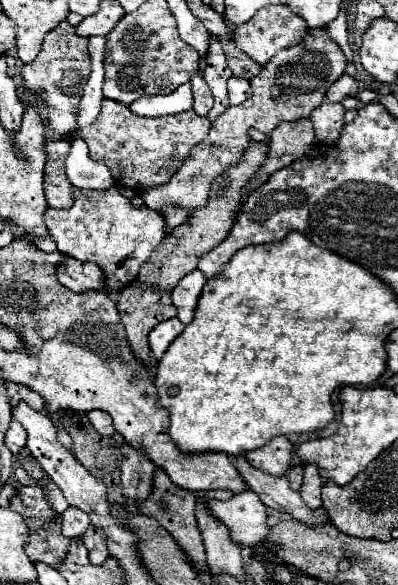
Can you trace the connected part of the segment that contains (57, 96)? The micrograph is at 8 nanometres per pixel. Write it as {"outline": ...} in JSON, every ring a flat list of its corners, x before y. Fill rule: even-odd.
{"outline":[[62,20,50,34,46,34,40,54,20,68,20,76,24,80,24,88,30,90,40,102,48,108,48,126,58,136,68,136,70,130,76,126,76,114,78,114,78,102,80,94,74,94,76,90,82,90,86,84,86,78,90,76,90,56,88,56,88,40,78,36,74,32,74,26,70,26,66,20]]}

